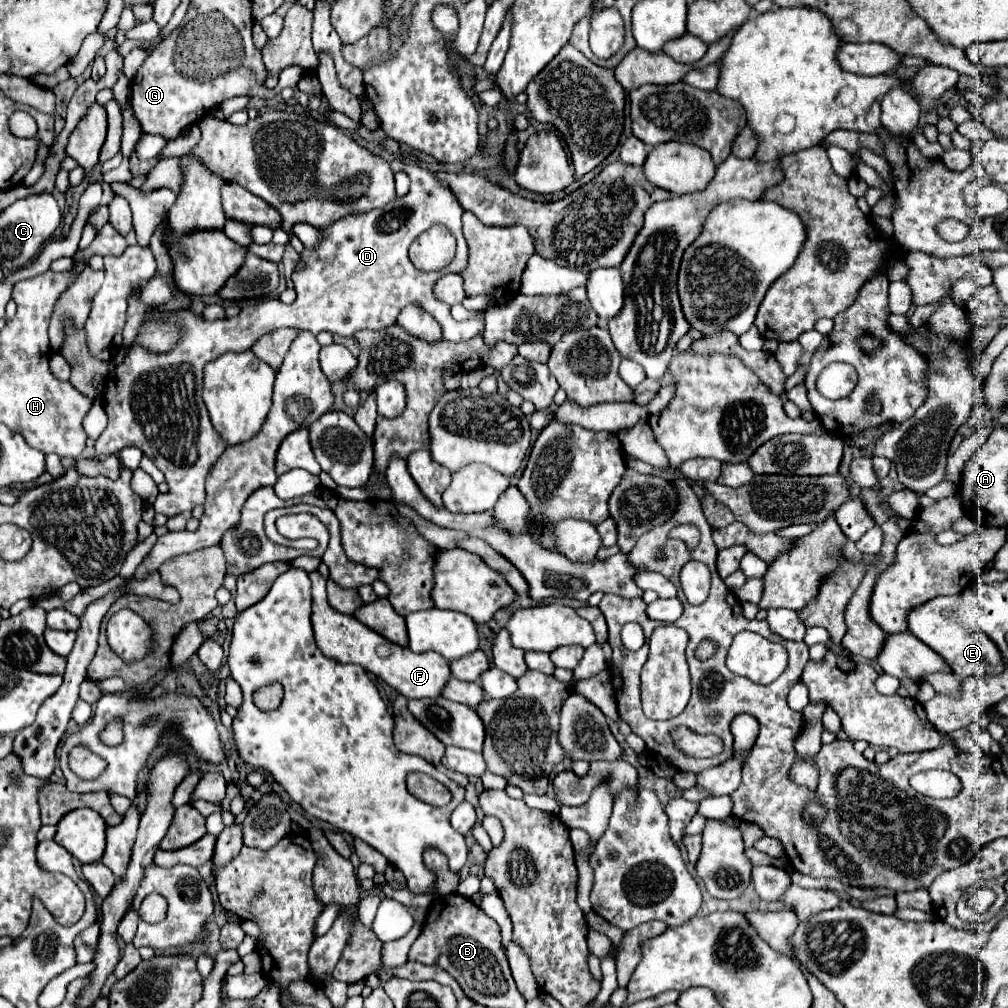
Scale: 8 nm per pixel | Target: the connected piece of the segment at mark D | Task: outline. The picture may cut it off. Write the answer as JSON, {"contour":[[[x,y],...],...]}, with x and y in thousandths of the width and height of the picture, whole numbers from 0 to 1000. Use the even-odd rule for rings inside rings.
{"contour":[[[411,164],[411,180],[407,186],[407,231],[399,231],[405,223],[405,199],[397,197],[387,199],[379,207],[339,215],[325,227],[317,227],[317,239],[313,245],[302,245],[298,251],[300,265],[290,271],[296,293],[290,303],[282,303],[275,296],[264,296],[258,301],[241,303],[238,313],[230,316],[214,318],[206,318],[190,307],[155,311],[155,318],[179,324],[179,336],[165,350],[149,350],[139,340],[133,340],[125,356],[107,370],[107,378],[103,378],[107,424],[93,441],[95,449],[107,453],[123,443],[141,445],[141,449],[161,465],[169,483],[169,489],[157,491],[153,505],[155,509],[173,513],[202,499],[202,475],[210,459],[226,443],[208,420],[200,398],[200,366],[206,358],[212,358],[226,348],[244,348],[262,330],[278,324],[306,326],[312,332],[325,328],[341,334],[351,334],[361,326],[381,326],[391,322],[397,307],[409,299],[421,303],[421,307],[437,320],[438,332],[444,338],[454,340],[478,330],[478,311],[454,320],[448,316],[446,305],[433,299],[429,293],[429,283],[435,275],[454,271],[462,263],[464,247],[458,235],[458,211],[460,207],[452,201],[452,193],[444,184],[437,182],[433,176],[423,176],[423,168]],[[433,221],[440,223],[452,235],[454,249],[440,267],[423,271],[411,265],[405,255],[405,245],[419,229],[425,229]]]}

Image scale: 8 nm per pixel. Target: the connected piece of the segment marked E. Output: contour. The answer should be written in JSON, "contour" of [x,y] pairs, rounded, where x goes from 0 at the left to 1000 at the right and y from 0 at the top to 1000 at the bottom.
{"contour":[[[927,592],[927,594],[903,604],[901,624],[915,638],[919,638],[923,644],[927,644],[940,658],[940,662],[954,674],[962,672],[962,670],[976,672],[976,670],[992,668],[994,652],[992,652],[992,646],[988,644],[988,640],[982,636],[982,632],[978,628],[960,626],[954,620],[950,620],[946,606],[948,606],[948,592]]]}

